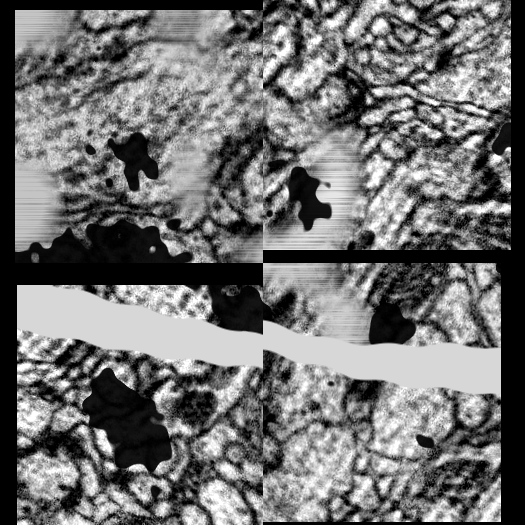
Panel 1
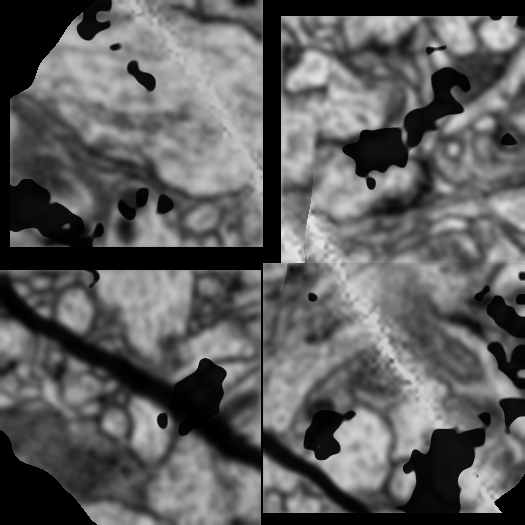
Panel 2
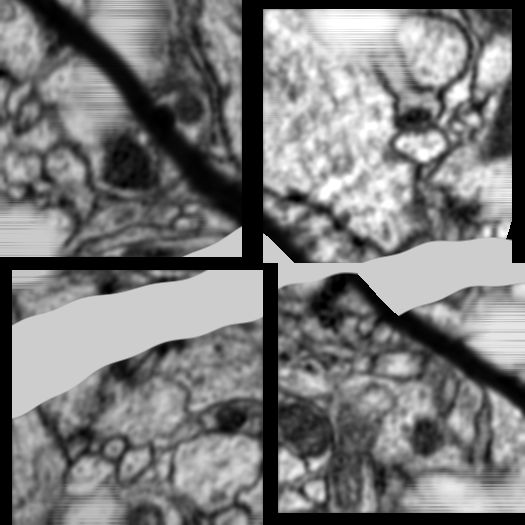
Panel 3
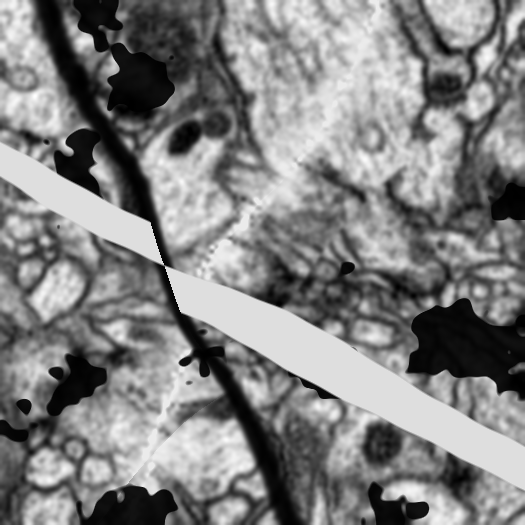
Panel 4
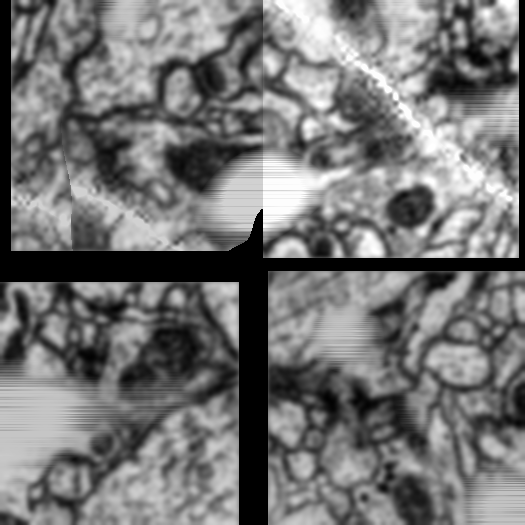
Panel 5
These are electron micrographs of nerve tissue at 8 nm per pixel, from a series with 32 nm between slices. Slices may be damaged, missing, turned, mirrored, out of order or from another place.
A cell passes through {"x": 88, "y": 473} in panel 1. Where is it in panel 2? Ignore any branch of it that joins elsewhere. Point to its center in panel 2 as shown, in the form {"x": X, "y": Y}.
{"x": 24, "y": 369}

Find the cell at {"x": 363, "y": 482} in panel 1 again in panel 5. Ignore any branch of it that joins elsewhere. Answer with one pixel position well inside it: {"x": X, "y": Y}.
{"x": 302, "y": 465}

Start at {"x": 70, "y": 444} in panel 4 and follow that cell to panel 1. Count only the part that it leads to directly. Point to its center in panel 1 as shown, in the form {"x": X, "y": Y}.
{"x": 339, "y": 509}

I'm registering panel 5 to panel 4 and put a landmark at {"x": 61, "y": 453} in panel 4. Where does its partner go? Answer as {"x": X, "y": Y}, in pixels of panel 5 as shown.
{"x": 303, "y": 427}

